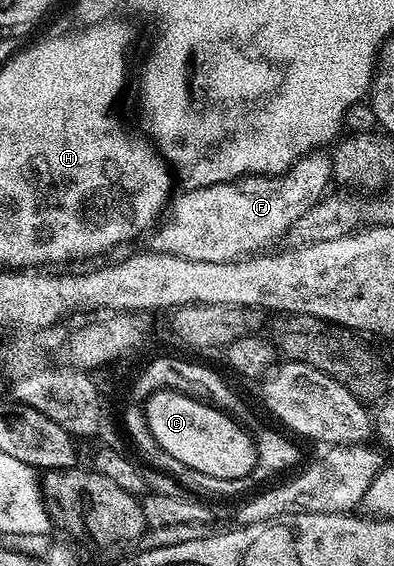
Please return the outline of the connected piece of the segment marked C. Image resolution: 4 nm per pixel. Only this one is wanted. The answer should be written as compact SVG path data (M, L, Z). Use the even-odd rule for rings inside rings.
M155 391L145 401L147 425L155 441L177 462L210 476L215 482L250 477L255 464L255 441L238 419L220 409L174 391Z

